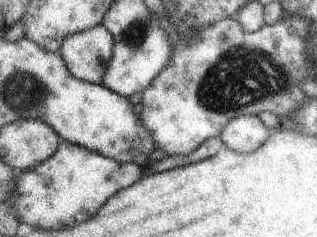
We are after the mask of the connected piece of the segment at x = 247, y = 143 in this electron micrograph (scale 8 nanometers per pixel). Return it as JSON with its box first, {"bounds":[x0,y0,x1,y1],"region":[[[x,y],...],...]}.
{"bounds":[220,115,273,152],"region":[[[256,115],[233,118],[220,133],[226,148],[236,152],[255,151],[273,133]]]}

